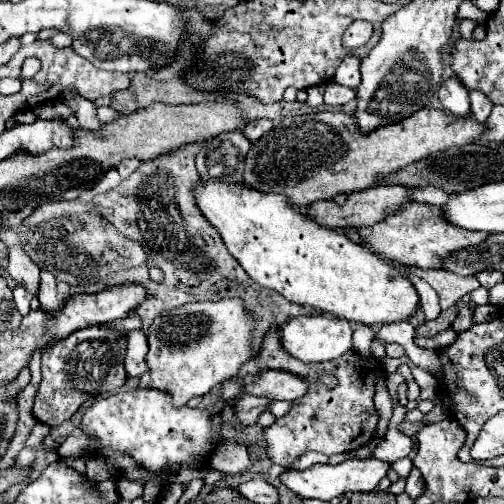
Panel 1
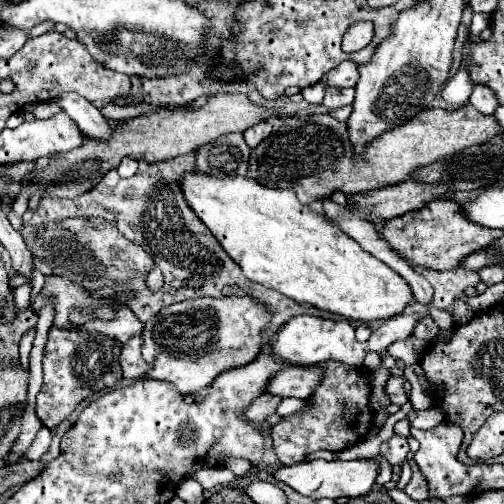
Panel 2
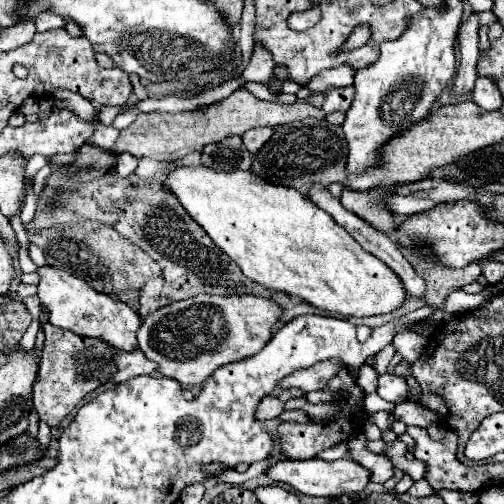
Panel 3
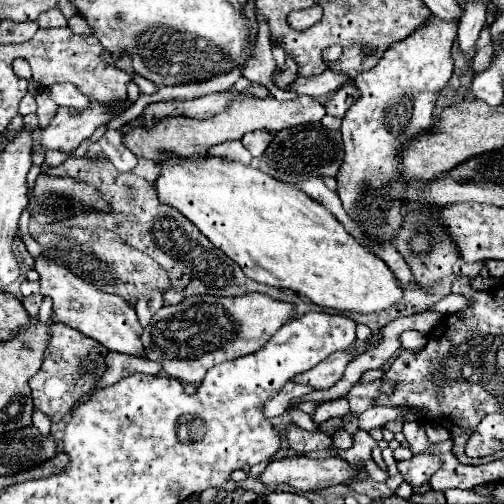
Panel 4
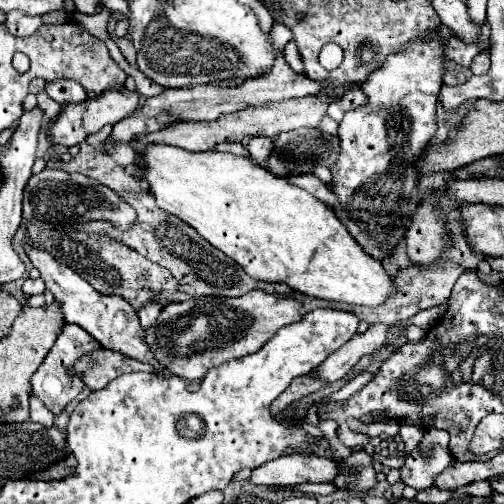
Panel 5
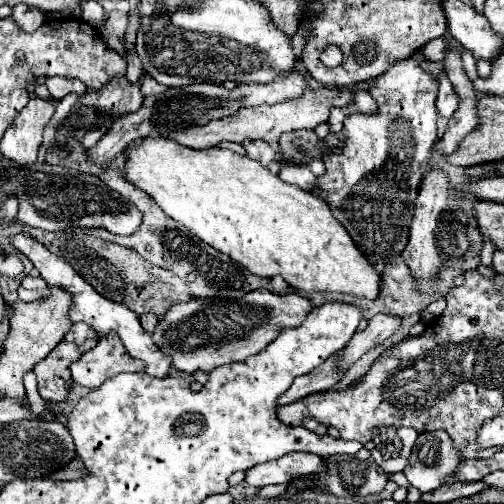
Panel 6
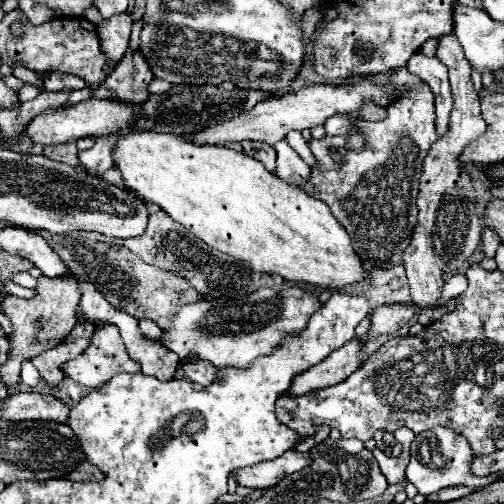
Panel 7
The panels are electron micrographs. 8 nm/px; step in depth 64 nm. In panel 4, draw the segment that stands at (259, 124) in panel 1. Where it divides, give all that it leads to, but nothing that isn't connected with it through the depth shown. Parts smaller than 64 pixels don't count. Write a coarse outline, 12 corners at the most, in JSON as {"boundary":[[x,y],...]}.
{"boundary":[[250,132],[242,144],[254,158],[260,158],[272,142],[270,132]]}

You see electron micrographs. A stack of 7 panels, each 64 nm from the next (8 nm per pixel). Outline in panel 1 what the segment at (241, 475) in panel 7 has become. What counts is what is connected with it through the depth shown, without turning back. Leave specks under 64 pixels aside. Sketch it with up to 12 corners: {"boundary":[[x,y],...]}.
{"boundary":[[346,460],[286,470],[302,498],[372,492],[390,464]]}

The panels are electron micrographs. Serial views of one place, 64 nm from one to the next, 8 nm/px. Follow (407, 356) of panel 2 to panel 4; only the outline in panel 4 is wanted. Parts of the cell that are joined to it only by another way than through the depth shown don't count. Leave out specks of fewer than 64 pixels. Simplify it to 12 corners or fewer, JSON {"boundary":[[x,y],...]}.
{"boundary":[[406,330],[400,336],[404,350],[420,350],[428,336],[418,330]]}

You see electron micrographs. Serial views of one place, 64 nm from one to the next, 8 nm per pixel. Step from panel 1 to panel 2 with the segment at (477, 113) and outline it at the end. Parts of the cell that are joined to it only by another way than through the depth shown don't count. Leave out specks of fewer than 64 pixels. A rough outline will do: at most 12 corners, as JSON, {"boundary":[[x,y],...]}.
{"boundary":[[474,86],[470,104],[482,114],[500,106],[490,88]]}

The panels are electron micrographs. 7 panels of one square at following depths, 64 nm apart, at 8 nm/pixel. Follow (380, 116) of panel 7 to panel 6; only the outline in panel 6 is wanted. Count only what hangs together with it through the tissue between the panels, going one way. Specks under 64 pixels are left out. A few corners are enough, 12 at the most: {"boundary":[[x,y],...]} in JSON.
{"boundary":[[356,92],[350,106],[356,112],[378,112],[376,102],[368,92]]}

